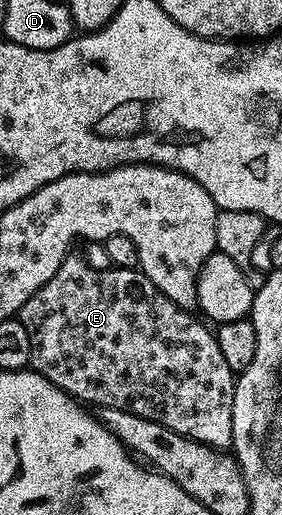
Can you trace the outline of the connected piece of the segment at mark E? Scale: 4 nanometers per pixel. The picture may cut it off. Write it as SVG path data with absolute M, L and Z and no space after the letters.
M68 254L61 262L57 274L53 274L53 278L49 278L49 282L45 282L45 286L41 286L41 290L37 290L37 294L33 294L33 298L29 298L29 302L25 302L25 306L21 306L17 318L25 326L25 330L29 330L30 367L34 371L40 372L45 378L49 378L49 382L53 382L53 386L57 386L63 392L68 392L70 396L74 396L84 405L95 404L94 406L99 408L129 410L129 414L149 418L185 438L208 444L216 450L227 450L231 448L233 438L233 394L237 374L233 370L229 370L229 365L221 354L221 346L217 342L215 332L207 329L208 325L198 315L195 315L196 317L191 315L195 314L186 308L177 306L169 298L165 298L165 294L161 294L161 290L157 290L157 286L153 286L153 282L149 282L149 278L141 270L114 266L105 270L93 270L85 263L82 255Z

